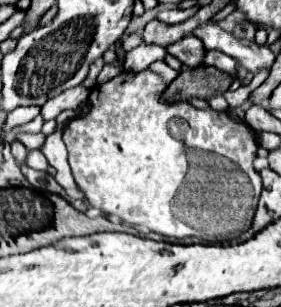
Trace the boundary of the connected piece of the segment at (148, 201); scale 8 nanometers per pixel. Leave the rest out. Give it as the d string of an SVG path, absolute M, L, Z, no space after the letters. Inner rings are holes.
M148 70L138 72L138 74L124 72L124 74L118 74L116 78L104 82L104 84L98 84L90 92L90 98L88 98L90 112L86 116L78 116L76 120L68 122L68 126L64 130L64 144L68 148L68 162L70 162L74 180L78 184L78 188L84 192L90 206L100 208L104 214L116 214L130 226L142 224L148 230L158 232L158 234L168 236L168 238L186 238L186 236L204 238L206 236L204 232L194 230L192 226L188 226L186 222L178 220L172 214L172 200L176 196L176 190L184 182L184 174L188 172L188 146L210 150L210 152L216 152L216 154L226 156L228 160L236 162L240 166L240 170L244 170L244 174L248 174L250 182L254 182L252 194L260 194L258 190L262 190L262 178L252 166L252 162L256 158L256 148L258 148L256 134L244 122L230 120L228 112L216 112L210 108L198 110L188 102L164 104L160 100L160 94L164 88L166 88L166 82L162 82L156 74L152 74ZM182 120L190 128L190 132L188 132L190 144L188 146L186 146L186 142L182 142L180 136L174 138L176 134L184 134L182 128L172 130L172 124L182 124Z

